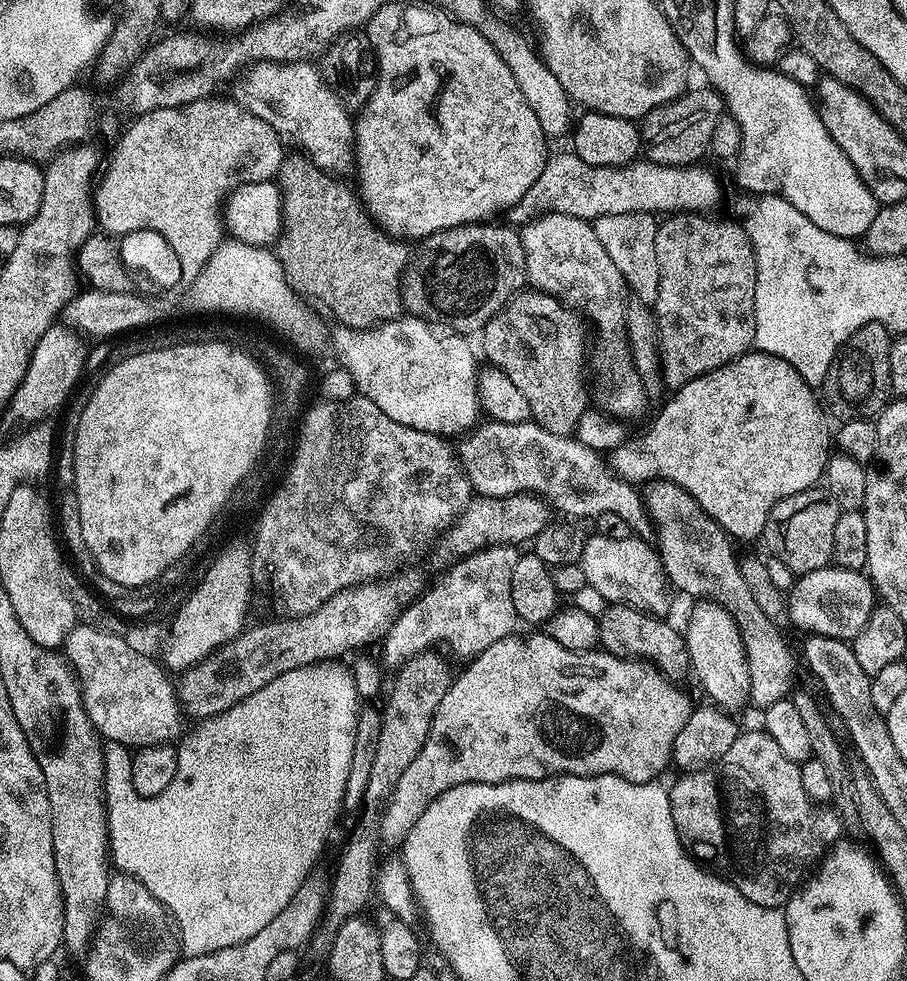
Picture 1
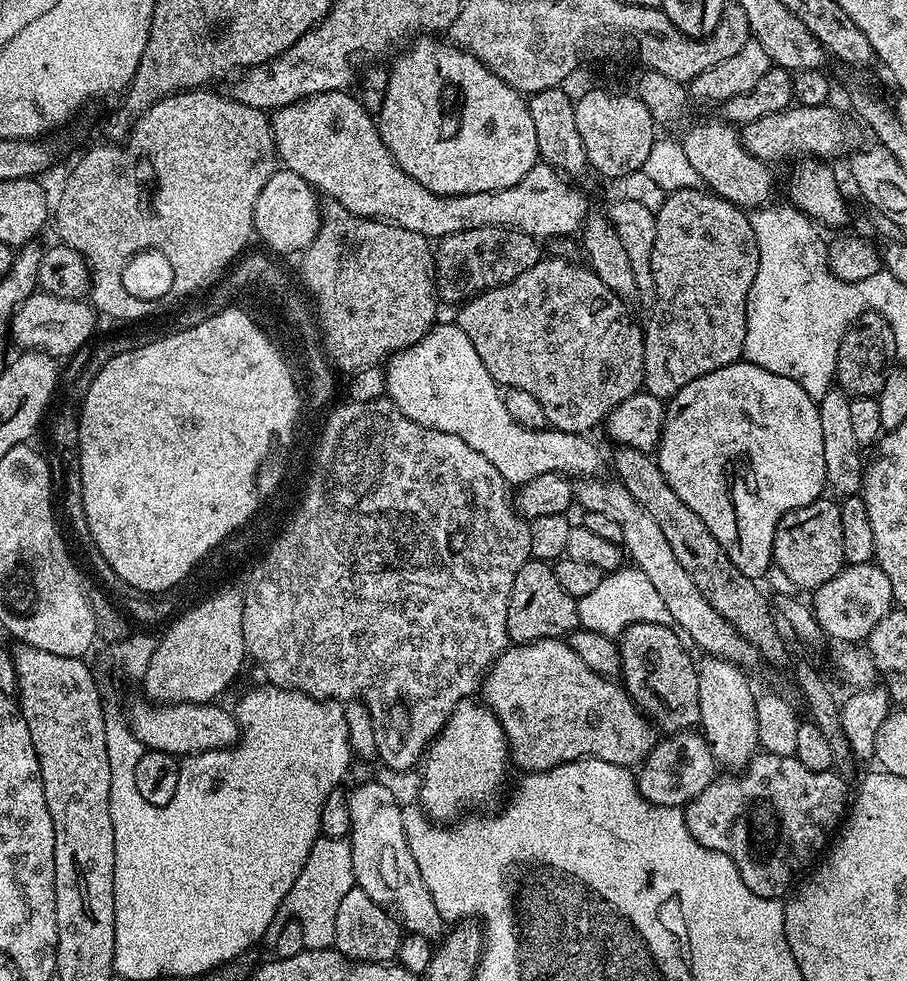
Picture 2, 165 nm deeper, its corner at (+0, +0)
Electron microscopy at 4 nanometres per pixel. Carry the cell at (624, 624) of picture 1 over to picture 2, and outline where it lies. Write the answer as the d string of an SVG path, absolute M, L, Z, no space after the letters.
M638 622L620 633L618 647L623 683L645 688L650 695L656 696L658 703L664 704L665 712L660 720L668 730L695 729L700 723L698 664L695 659L692 661L689 645L682 639L681 633L668 624Z

